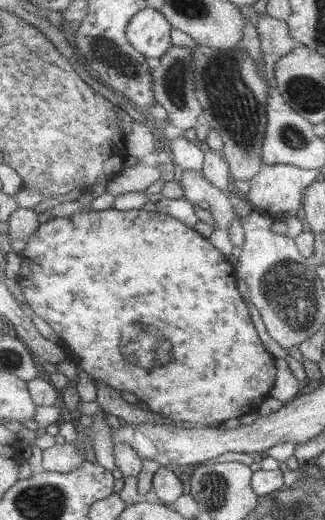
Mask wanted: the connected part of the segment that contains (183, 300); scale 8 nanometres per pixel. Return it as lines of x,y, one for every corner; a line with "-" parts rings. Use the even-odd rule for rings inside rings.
112,207
106,210
91,209
87,213
79,211
71,216
50,218
42,223
39,231
26,242
25,248
19,255
21,269
17,280
24,301
63,341
65,344
63,349
68,359
75,357
79,366
93,381
107,383
119,392
134,394
138,400
148,404
151,412
157,412
158,415
176,424
186,422
195,427
210,427
211,424
217,423
221,425
244,414
257,415
263,402
270,397
273,385
277,382
276,358
265,349
255,329
255,323
251,319
251,313
239,293
236,267
233,267
228,257
221,253
209,238
203,237
185,225
185,222
163,211
150,212
142,209
120,211

